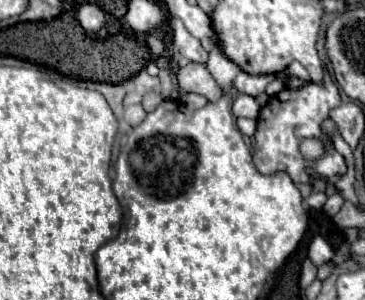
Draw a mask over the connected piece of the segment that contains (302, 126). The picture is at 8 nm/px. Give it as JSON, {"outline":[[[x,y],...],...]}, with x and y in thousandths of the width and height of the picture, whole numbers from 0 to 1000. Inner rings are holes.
{"outline":[[[888,237],[888,250],[893,257],[888,257],[882,283],[844,277],[838,290],[822,290],[822,297],[773,297],[762,317],[740,323],[734,343],[712,363],[707,430],[696,450],[696,477],[701,477],[696,550],[712,577],[751,583],[756,570],[778,570],[800,590],[805,610],[849,610],[855,603],[855,590],[838,577],[844,550],[871,563],[871,577],[888,590],[915,590],[915,583],[948,577],[942,523],[910,497],[904,470],[893,457],[882,457],[882,437],[877,437],[877,410],[899,390],[899,370],[910,357],[932,350],[926,290],[910,277],[910,263],[893,237]],[[827,457],[871,457],[888,470],[893,490],[904,490],[904,503],[877,537],[844,543],[816,503],[816,477]]]}

